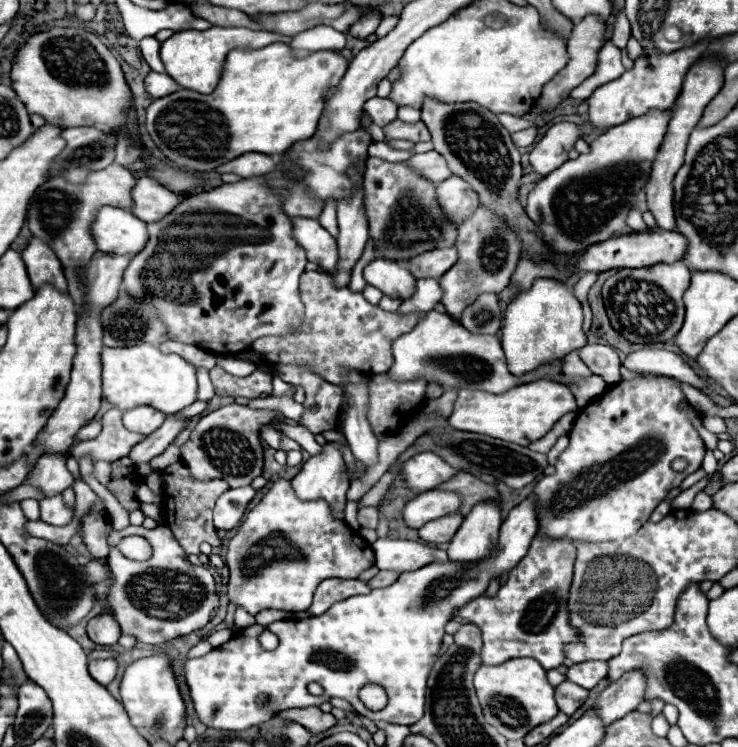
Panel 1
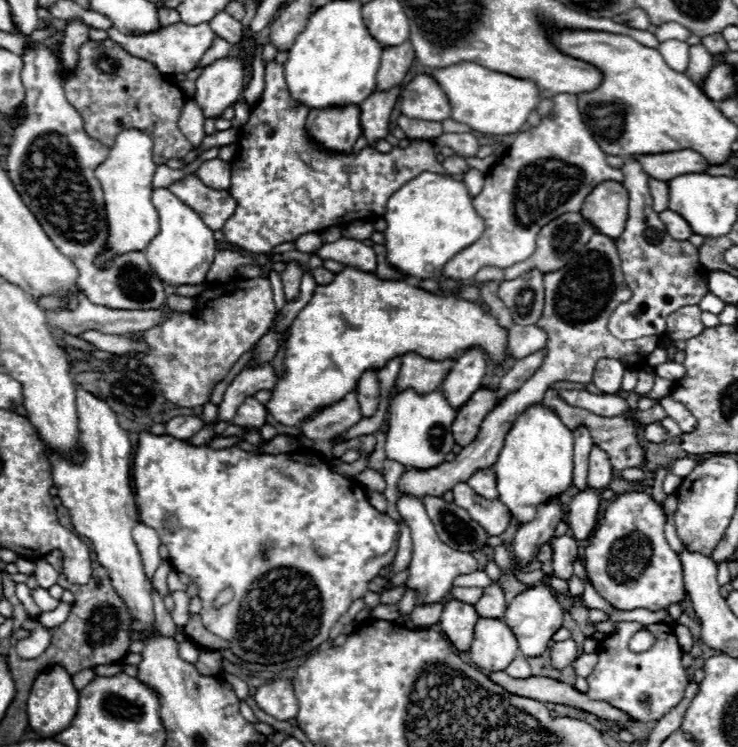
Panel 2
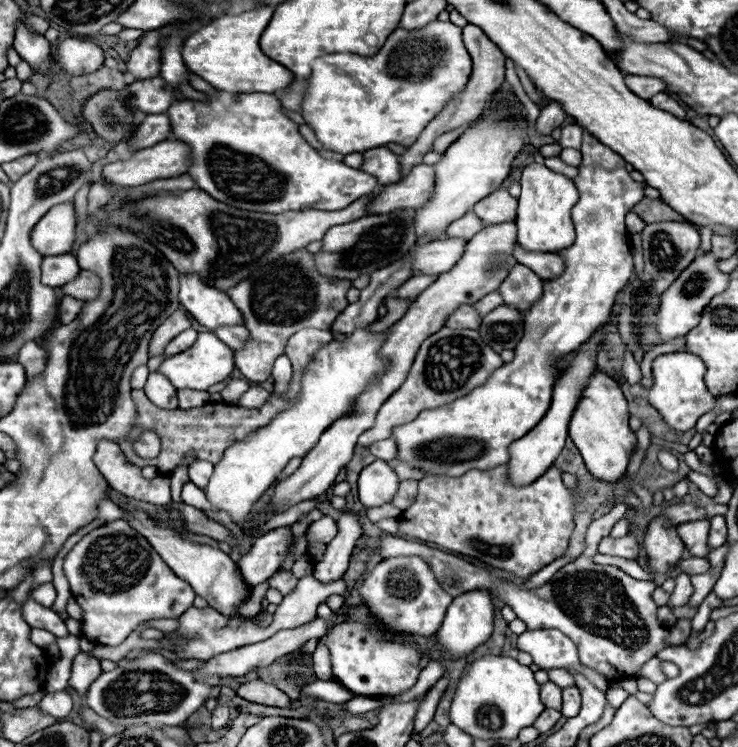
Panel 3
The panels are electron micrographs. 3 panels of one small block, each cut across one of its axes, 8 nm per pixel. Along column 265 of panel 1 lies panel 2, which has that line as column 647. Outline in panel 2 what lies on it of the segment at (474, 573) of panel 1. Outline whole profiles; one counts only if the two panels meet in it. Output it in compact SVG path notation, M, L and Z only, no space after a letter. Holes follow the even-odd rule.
M618 622L616 630L600 640L598 664L586 680L586 694L592 700L608 702L610 706L626 712L632 722L650 722L668 714L682 700L690 676L682 666L682 648L672 632L672 626L664 622L650 626L642 626L638 622ZM640 630L648 630L656 638L656 642L646 652L632 652L628 648L628 642Z

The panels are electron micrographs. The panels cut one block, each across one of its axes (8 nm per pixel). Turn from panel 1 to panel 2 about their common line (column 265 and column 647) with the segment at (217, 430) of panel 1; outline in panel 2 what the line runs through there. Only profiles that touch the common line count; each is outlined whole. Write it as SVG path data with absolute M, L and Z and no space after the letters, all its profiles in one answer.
M548 390L548 392L544 394L544 402L542 402L542 404L546 404L546 408L550 408L552 412L558 412L558 418L562 420L562 424L566 424L566 428L570 428L570 430L574 430L574 428L578 428L578 426L588 426L588 428L590 428L590 436L592 436L594 444L596 444L598 448L602 448L602 450L610 456L612 476L614 476L616 480L622 478L622 472L624 472L626 468L642 468L642 466L644 466L644 446L640 444L640 438L638 438L638 432L636 432L638 426L648 426L650 422L658 422L658 420L666 418L666 412L664 412L664 408L662 408L660 404L656 404L656 406L652 406L650 410L644 410L644 412L630 408L630 410L626 410L624 414L614 416L614 418L596 416L596 414L592 414L592 412L588 412L588 410L568 406L566 402L562 402L562 400L556 396L556 390Z

